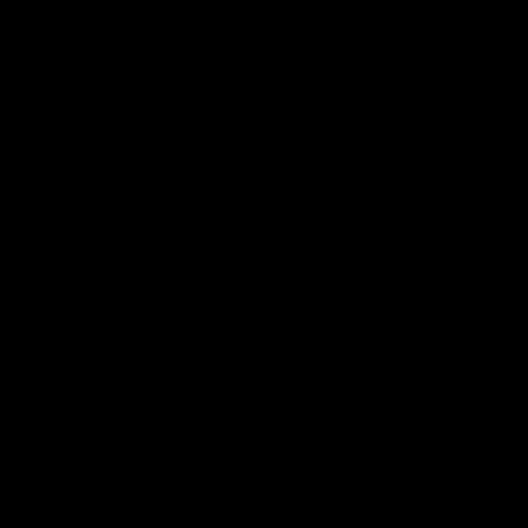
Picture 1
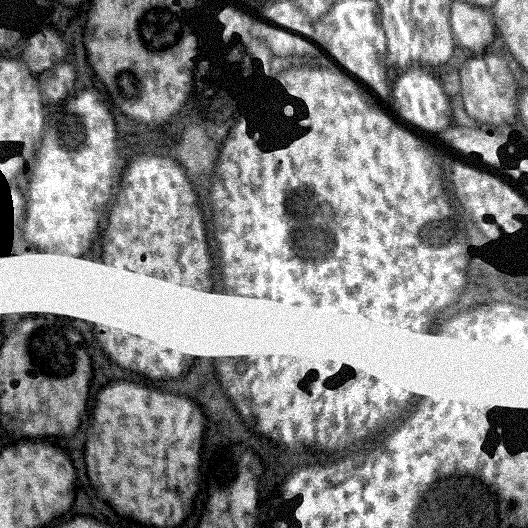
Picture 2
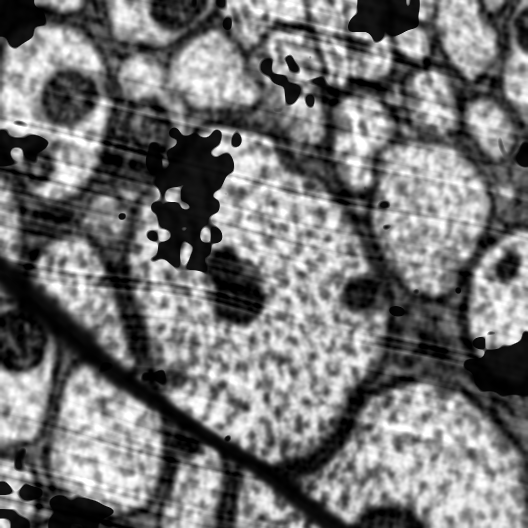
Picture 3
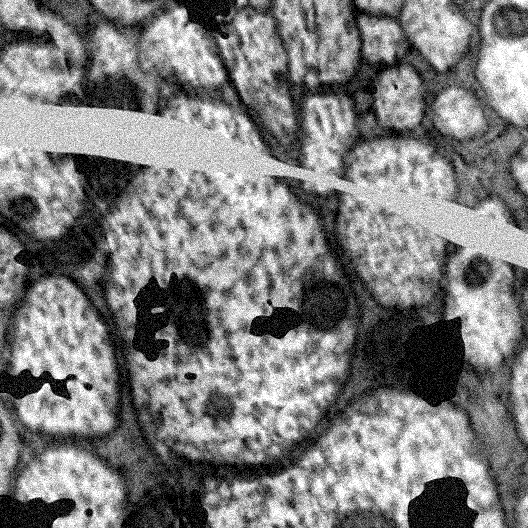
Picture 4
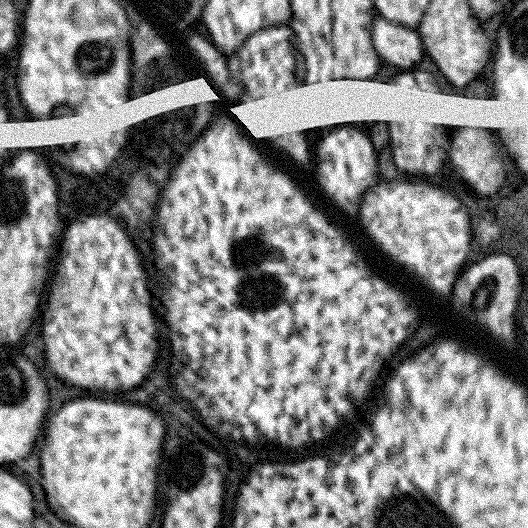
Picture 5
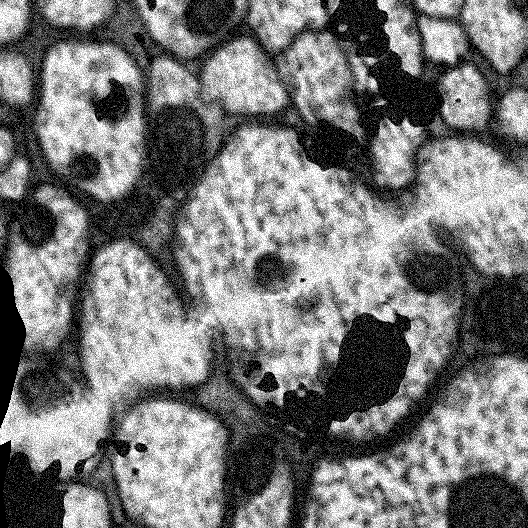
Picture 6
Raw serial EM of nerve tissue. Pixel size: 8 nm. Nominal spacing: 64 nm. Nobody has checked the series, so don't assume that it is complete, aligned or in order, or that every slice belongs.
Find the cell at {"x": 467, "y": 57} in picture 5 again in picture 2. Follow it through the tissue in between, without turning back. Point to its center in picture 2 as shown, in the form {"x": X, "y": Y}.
{"x": 524, "y": 14}

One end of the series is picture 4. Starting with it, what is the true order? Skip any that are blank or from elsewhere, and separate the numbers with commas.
4, 6, 5, 2, 3

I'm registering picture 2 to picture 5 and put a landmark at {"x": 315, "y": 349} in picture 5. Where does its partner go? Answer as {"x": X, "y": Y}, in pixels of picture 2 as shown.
{"x": 364, "y": 306}

